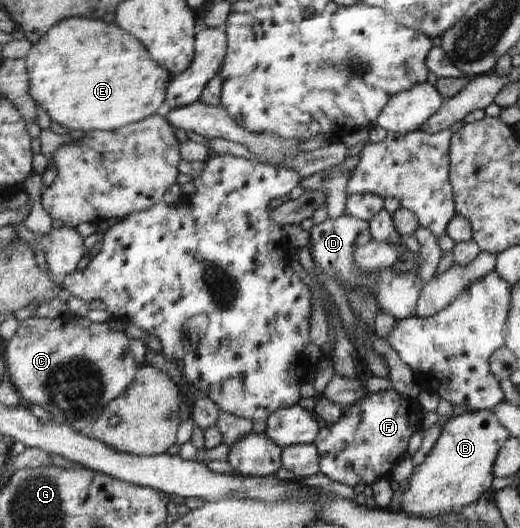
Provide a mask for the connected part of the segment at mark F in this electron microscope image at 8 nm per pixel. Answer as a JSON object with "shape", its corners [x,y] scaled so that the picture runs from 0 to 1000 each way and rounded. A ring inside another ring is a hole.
{"shape":[[[756,735],[719,746],[712,744],[696,759],[663,773],[650,799],[629,803],[619,811],[617,822],[612,822],[610,835],[602,839],[615,860],[613,896],[635,909],[679,922],[696,913],[713,919],[717,913],[735,909],[735,902],[742,902],[762,879],[762,871],[781,856],[781,845],[792,822],[810,813],[813,784],[804,758],[779,752]]]}

